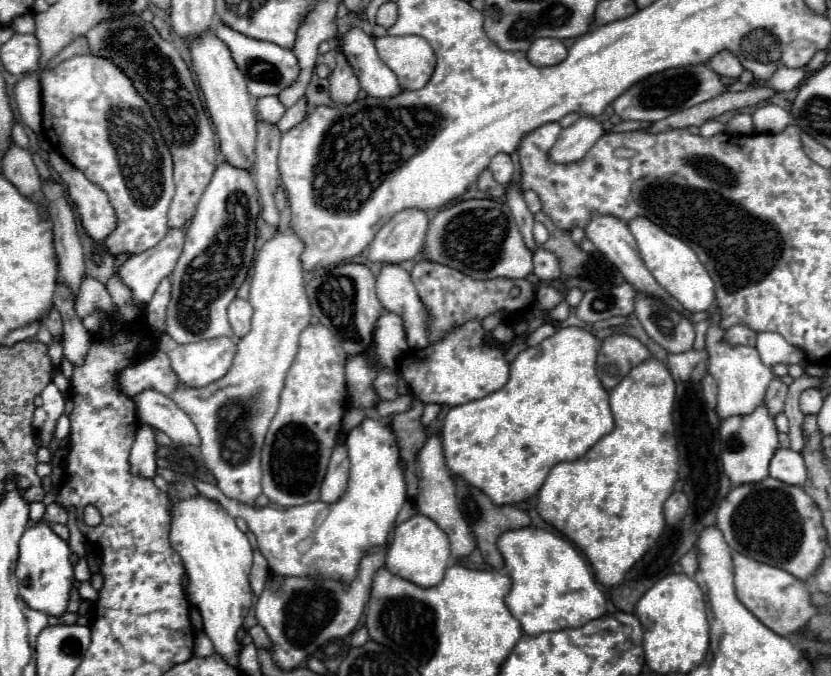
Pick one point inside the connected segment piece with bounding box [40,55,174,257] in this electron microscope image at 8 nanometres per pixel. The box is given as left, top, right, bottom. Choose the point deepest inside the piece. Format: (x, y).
(91, 115)

